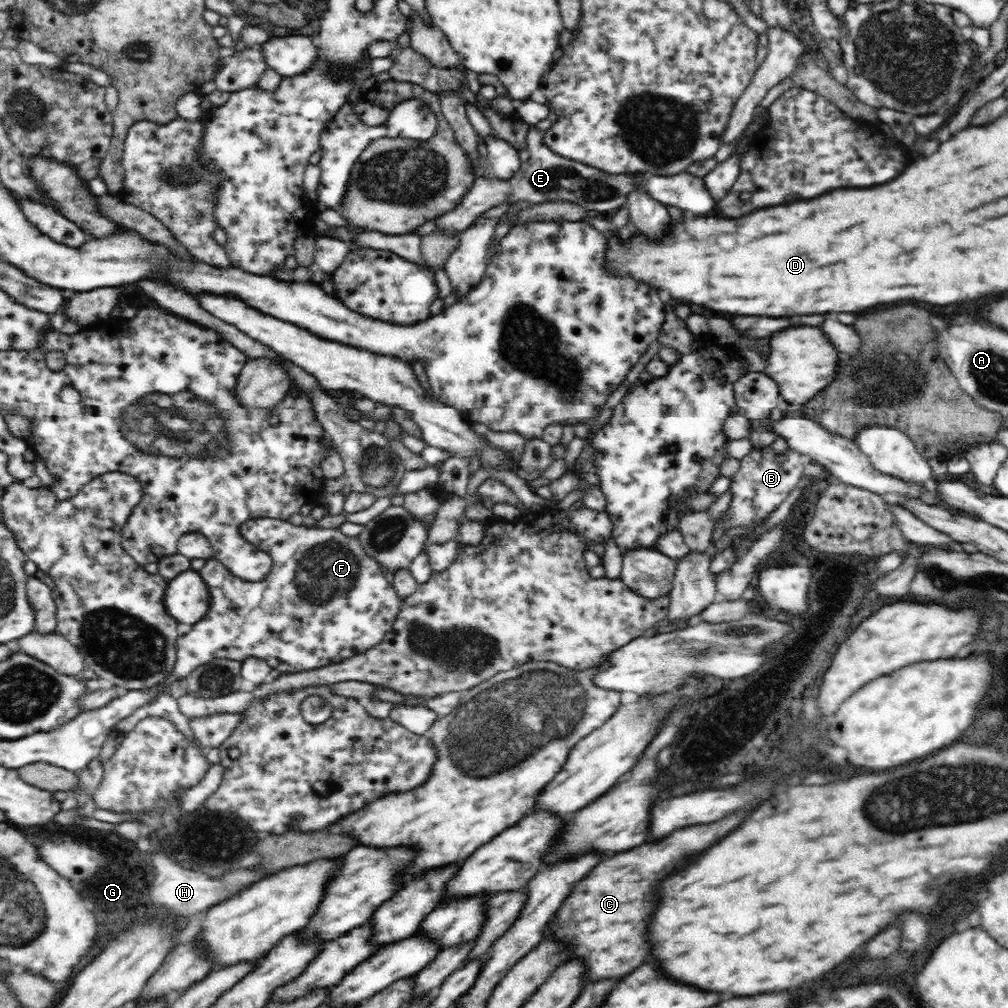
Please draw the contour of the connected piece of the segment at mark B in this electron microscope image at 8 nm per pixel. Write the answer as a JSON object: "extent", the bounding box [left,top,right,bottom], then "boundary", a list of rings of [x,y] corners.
{"extent":[729,446,804,528],"boundary":[[[770,446],[754,448],[747,457],[739,460],[741,465],[738,472],[733,474],[729,488],[732,500],[729,504],[729,528],[749,525],[752,520],[766,518],[792,492],[796,486],[804,482],[804,465],[800,461],[800,453],[786,447],[785,452],[777,453]]]}

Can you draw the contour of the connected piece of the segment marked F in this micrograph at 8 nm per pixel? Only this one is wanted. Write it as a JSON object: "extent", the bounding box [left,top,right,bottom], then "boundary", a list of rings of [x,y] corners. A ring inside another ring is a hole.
{"extent":[159,518,402,688],"boundary":[[[275,518],[248,519],[240,527],[240,532],[241,536],[248,542],[270,555],[270,558],[273,559],[270,572],[258,582],[242,581],[241,578],[238,578],[235,574],[230,573],[228,569],[224,568],[223,564],[214,556],[206,561],[204,568],[200,570],[200,574],[202,574],[202,578],[204,578],[206,588],[209,589],[209,610],[203,619],[200,619],[197,623],[193,623],[190,632],[176,639],[176,664],[173,667],[172,674],[169,675],[163,683],[160,683],[159,686],[166,688],[166,686],[172,684],[174,680],[186,678],[197,666],[210,662],[216,657],[232,658],[237,661],[243,661],[244,658],[248,657],[258,657],[264,659],[268,665],[278,670],[280,674],[303,673],[304,671],[319,669],[332,663],[348,660],[357,654],[366,652],[366,650],[371,649],[372,646],[376,646],[379,642],[383,641],[383,638],[395,621],[396,614],[399,613],[399,606],[402,600],[392,586],[389,573],[381,567],[381,564],[375,558],[372,558],[371,555],[365,551],[365,548],[360,544],[358,536],[345,535],[338,527],[320,527],[318,521],[312,526],[305,526],[304,524],[295,526],[289,521]]]}

